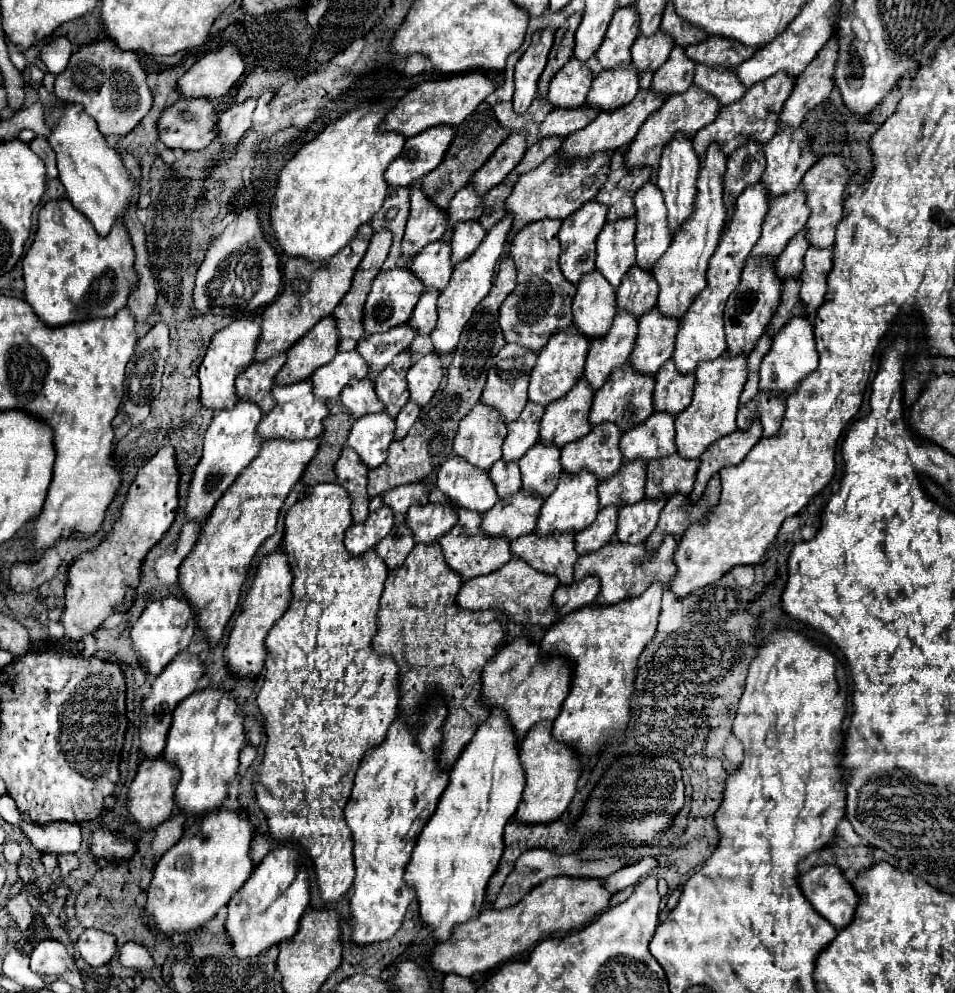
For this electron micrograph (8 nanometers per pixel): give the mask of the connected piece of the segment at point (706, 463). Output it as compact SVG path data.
M755 420L747 430L735 430L733 434L723 436L719 442L711 444L703 456L701 456L701 468L697 472L695 488L691 492L691 500L699 500L703 494L709 478L717 474L723 466L735 466L741 464L743 458L751 452L751 448L761 440L763 428L761 422Z

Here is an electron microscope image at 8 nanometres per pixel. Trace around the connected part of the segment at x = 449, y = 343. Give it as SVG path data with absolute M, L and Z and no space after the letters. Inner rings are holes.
M505 216L503 220L499 220L499 224L495 224L487 236L483 238L483 242L479 244L479 248L463 262L455 264L455 270L451 274L451 280L447 284L447 288L439 294L439 302L437 302L437 310L439 310L439 320L437 320L437 326L435 330L431 332L431 340L433 340L433 346L435 346L435 352L439 356L445 356L449 350L453 350L459 342L459 336L461 336L461 330L465 328L467 320L471 318L475 306L487 296L489 288L493 286L493 274L495 274L495 266L505 250L505 242L509 238L509 232L511 232L511 224L513 224L513 218L511 216Z

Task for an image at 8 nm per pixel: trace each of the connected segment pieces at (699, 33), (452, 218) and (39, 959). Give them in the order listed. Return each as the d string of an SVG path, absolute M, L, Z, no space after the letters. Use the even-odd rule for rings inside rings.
M669 2L663 14L663 22L661 22L661 30L667 32L669 36L675 38L675 44L679 46L689 46L689 44L697 44L703 42L707 38L707 34L699 28L695 28L693 24L685 22L683 18L677 16L675 6Z
M467 184L465 188L461 188L453 200L449 202L449 208L447 208L447 216L449 216L449 228L443 236L443 240L451 240L451 234L453 234L453 226L455 222L463 222L463 220L477 220L481 214L483 214L483 198L475 192L475 186L473 184Z
M43 940L31 952L31 970L45 976L45 974L63 974L63 972L79 972L81 976L89 976L85 970L77 966L71 958L67 948L57 940Z

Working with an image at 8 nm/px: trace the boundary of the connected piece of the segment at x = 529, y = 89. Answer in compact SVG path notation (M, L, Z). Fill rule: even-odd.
M543 28L533 34L533 42L527 48L527 52L519 58L515 66L515 96L513 96L513 108L517 114L523 114L535 94L537 94L537 80L547 64L547 54L553 46L555 28Z

